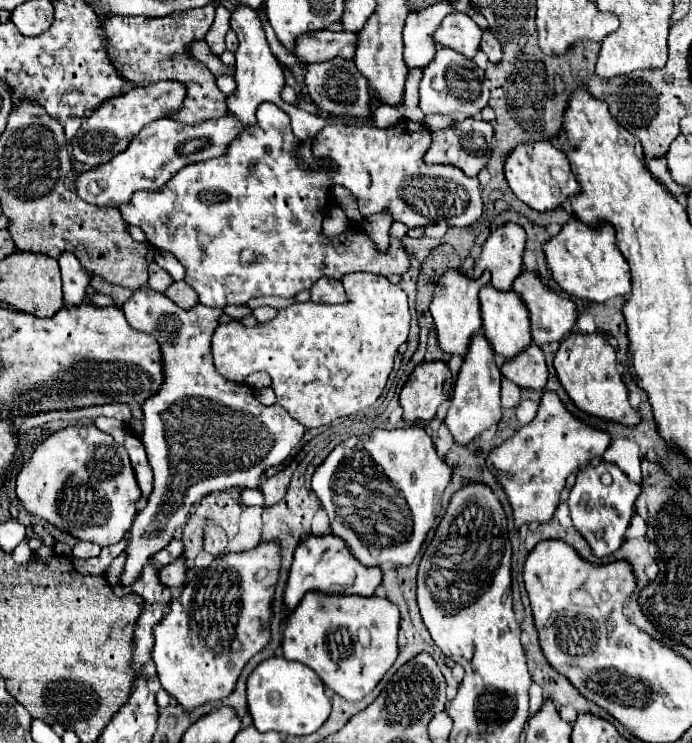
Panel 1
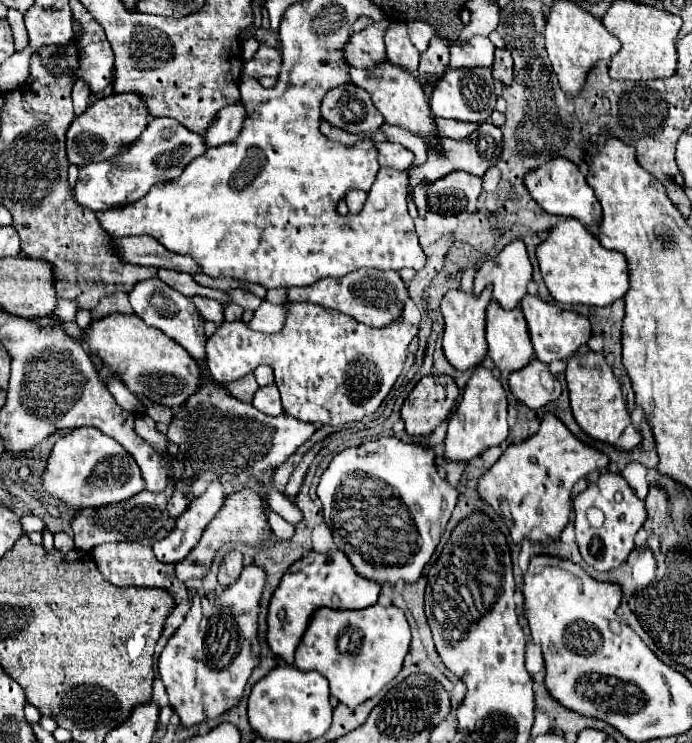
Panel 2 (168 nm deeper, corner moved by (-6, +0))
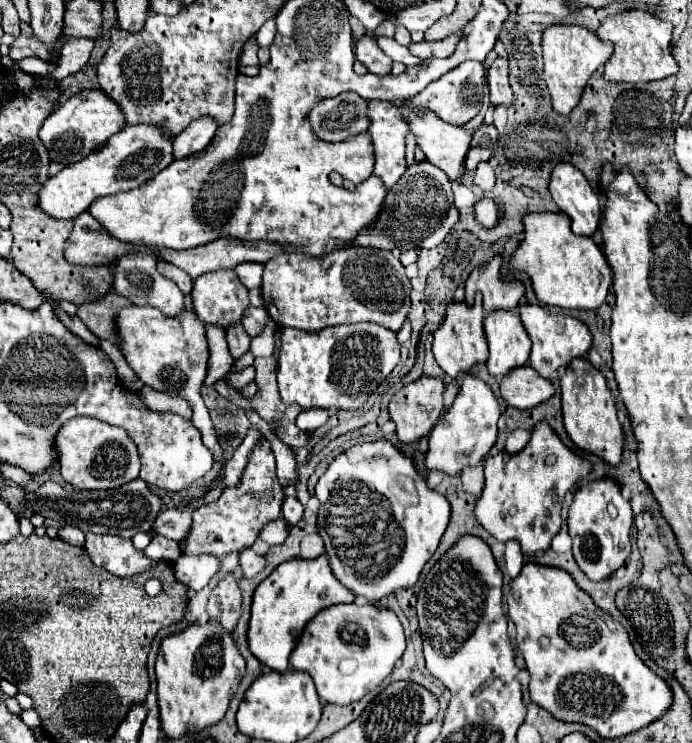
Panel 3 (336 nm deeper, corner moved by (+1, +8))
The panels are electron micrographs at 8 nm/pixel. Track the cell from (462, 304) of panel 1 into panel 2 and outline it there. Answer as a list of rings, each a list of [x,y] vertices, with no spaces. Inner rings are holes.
[[[491,286],[483,290],[481,296],[471,296],[461,290],[449,290],[443,296],[441,312],[445,318],[445,334],[443,334],[443,354],[455,370],[465,372],[479,366],[487,356],[487,340],[485,340],[485,310],[491,302]]]

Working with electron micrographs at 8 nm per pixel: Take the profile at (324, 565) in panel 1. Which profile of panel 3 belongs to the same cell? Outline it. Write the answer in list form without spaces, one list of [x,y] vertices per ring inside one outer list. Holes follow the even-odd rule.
[[[324,554],[312,562],[304,562],[302,558],[284,562],[284,566],[278,566],[254,592],[252,618],[248,628],[248,644],[252,654],[272,670],[288,670],[290,652],[294,650],[306,622],[312,620],[324,606],[344,602],[350,604],[354,598],[356,596],[352,596],[346,586],[336,582],[336,576],[332,574]]]

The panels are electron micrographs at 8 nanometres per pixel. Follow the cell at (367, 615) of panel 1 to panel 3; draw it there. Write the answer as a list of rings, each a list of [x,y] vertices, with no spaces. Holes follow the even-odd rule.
[[[336,604],[308,622],[290,656],[290,666],[312,676],[320,700],[346,706],[374,690],[392,672],[404,648],[404,630],[392,610],[376,604]]]

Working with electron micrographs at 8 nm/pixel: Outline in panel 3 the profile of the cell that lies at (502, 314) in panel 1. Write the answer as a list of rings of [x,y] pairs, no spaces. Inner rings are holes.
[[[494,310],[484,318],[484,334],[490,348],[488,372],[502,378],[516,366],[524,366],[530,356],[530,338],[514,312]]]

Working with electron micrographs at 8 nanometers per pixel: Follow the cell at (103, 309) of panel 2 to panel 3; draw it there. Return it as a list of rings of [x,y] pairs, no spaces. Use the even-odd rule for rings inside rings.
[[[106,294],[102,300],[98,302],[90,302],[90,304],[82,304],[78,306],[76,316],[88,326],[90,332],[94,332],[98,338],[106,338],[110,342],[118,342],[116,330],[114,330],[114,316],[120,308],[130,306],[132,302],[120,294]]]

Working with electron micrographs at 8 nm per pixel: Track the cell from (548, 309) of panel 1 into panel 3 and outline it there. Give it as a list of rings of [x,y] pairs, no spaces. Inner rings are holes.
[[[520,304],[520,320],[532,340],[532,352],[530,352],[530,366],[544,378],[550,378],[560,366],[566,366],[572,358],[584,356],[588,348],[592,346],[590,330],[584,322],[578,318],[566,316],[566,314],[550,314],[538,304]]]

